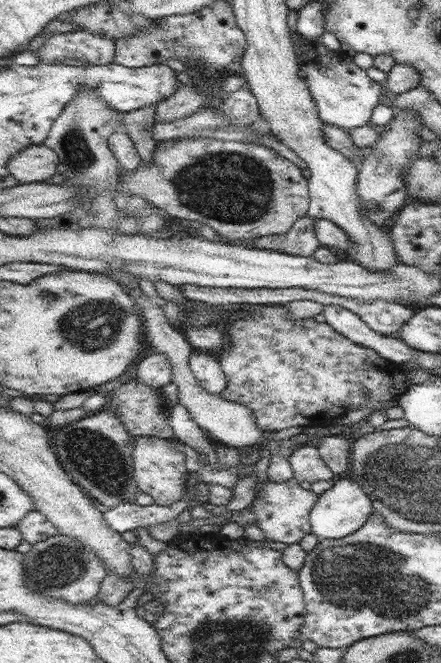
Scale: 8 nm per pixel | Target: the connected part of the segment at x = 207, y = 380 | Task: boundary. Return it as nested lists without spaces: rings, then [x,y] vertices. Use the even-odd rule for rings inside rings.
[[[207,348],[205,352],[197,352],[197,350],[191,352],[189,368],[195,374],[197,382],[203,386],[203,390],[207,390],[209,394],[221,394],[225,390],[227,382],[221,364],[211,352],[207,352]]]

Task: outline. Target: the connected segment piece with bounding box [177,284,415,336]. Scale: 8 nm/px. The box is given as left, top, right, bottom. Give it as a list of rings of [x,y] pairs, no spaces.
[[[179,284],[177,286],[181,296],[185,296],[187,300],[199,300],[205,302],[209,306],[227,306],[227,304],[241,304],[241,302],[249,302],[249,304],[289,304],[293,300],[313,300],[317,304],[329,306],[329,304],[337,304],[343,306],[351,312],[355,312],[371,330],[379,332],[379,334],[391,334],[391,332],[399,332],[399,328],[403,328],[405,322],[409,322],[415,316],[415,308],[405,306],[405,304],[393,304],[393,302],[385,302],[385,300],[373,300],[373,302],[357,302],[351,300],[347,296],[335,296],[335,294],[325,294],[319,290],[305,290],[305,288],[257,288],[257,290],[245,290],[245,288],[205,288],[205,286],[193,286],[193,284]]]

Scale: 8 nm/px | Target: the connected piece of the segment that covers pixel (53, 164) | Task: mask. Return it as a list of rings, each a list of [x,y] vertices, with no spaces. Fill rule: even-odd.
[[[31,146],[15,160],[11,160],[11,176],[15,176],[21,184],[43,184],[47,178],[59,174],[61,158],[49,146]]]

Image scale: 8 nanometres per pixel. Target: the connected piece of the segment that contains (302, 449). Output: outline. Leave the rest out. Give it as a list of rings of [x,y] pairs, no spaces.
[[[315,442],[297,446],[289,456],[289,464],[291,464],[291,470],[293,470],[293,480],[297,480],[299,484],[303,480],[313,484],[317,480],[329,480],[329,478],[333,480],[335,478],[335,474],[321,460]]]

